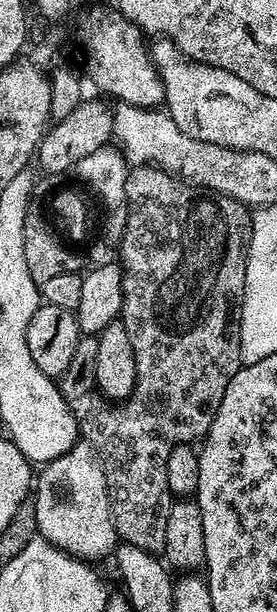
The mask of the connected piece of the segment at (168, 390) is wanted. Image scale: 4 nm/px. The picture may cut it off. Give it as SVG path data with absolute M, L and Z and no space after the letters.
M141 165L133 168L126 183L126 199L128 200L128 222L124 232L124 240L118 246L118 261L124 270L122 287L124 302L120 308L120 317L129 333L130 344L134 349L134 367L137 371L136 385L130 396L119 403L105 404L105 409L96 409L88 418L78 425L83 440L94 447L96 458L102 463L106 475L108 497L112 500L112 518L117 538L121 542L142 547L142 551L163 554L166 543L166 519L172 506L174 495L166 479L166 459L170 459L170 451L179 445L196 443L207 434L208 428L214 423L214 415L218 415L218 407L222 407L222 395L226 395L226 387L230 387L230 379L242 367L240 359L240 306L244 300L246 287L246 263L248 262L248 244L252 238L252 213L249 206L235 201L232 197L224 197L211 191L196 191L189 201L184 201L185 182L181 178L158 169L155 165Z

